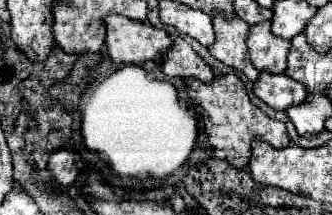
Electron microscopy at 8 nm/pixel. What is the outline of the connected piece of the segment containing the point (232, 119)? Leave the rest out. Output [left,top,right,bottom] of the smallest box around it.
[186,73,290,169]

